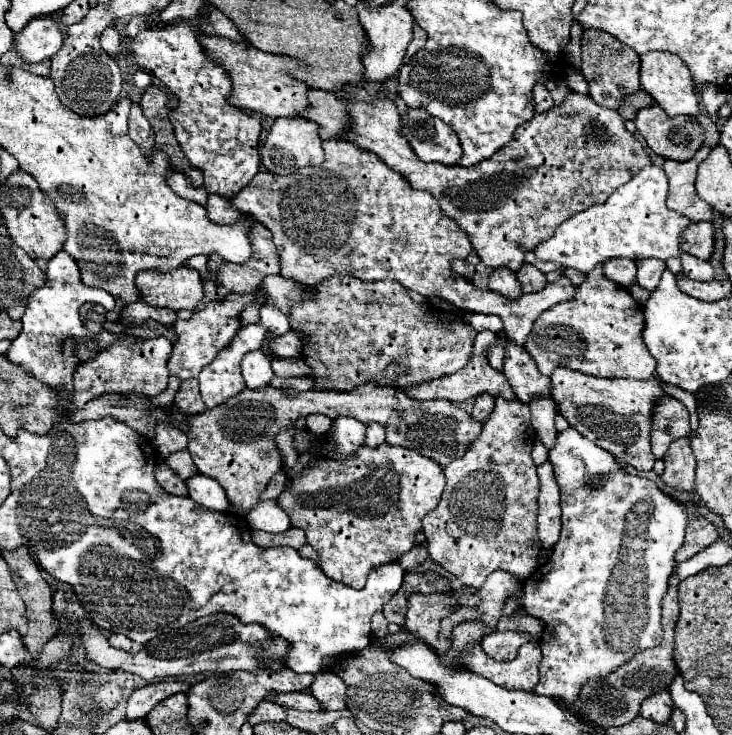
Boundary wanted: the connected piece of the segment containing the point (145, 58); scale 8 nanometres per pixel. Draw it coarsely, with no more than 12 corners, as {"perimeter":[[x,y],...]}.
{"perimeter":[[192,23],[146,29],[130,55],[176,95],[174,135],[206,191],[260,169],[258,119]]}

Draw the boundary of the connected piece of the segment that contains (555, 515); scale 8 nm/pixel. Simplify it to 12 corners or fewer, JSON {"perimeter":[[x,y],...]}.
{"perimeter":[[552,465],[538,467],[538,537],[544,549],[560,537],[560,493]]}

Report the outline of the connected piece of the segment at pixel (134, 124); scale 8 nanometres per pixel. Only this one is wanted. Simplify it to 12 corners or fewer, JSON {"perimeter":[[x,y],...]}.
{"perimeter":[[133,103],[128,117],[130,139],[150,153],[154,133],[150,123]]}

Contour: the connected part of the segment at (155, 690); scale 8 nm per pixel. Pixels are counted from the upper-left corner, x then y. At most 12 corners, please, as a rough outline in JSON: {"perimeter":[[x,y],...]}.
{"perimeter":[[160,681],[134,689],[128,697],[126,717],[146,717],[160,701],[178,691],[186,681]]}

